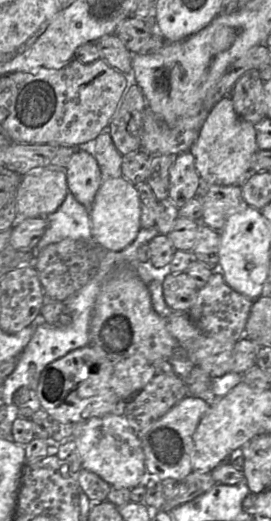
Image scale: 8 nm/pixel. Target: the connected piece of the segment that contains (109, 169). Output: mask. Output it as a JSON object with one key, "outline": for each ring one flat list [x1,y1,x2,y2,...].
{"outline":[[107,128,93,140,86,148,96,159,101,171,102,179,118,178,122,176,122,155,116,149]]}

